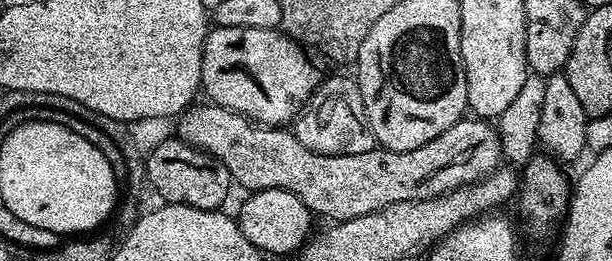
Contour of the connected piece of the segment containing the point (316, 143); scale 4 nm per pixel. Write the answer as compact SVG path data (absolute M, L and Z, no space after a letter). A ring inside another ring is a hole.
M352 75L325 76L297 115L294 132L302 147L310 147L310 151L318 151L322 155L362 155L377 148L376 137L366 119L360 85Z

